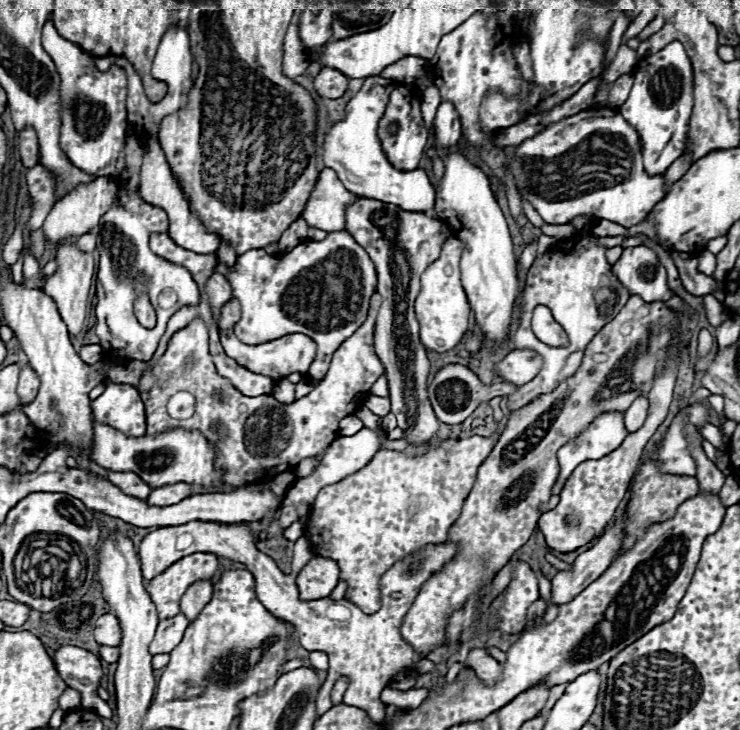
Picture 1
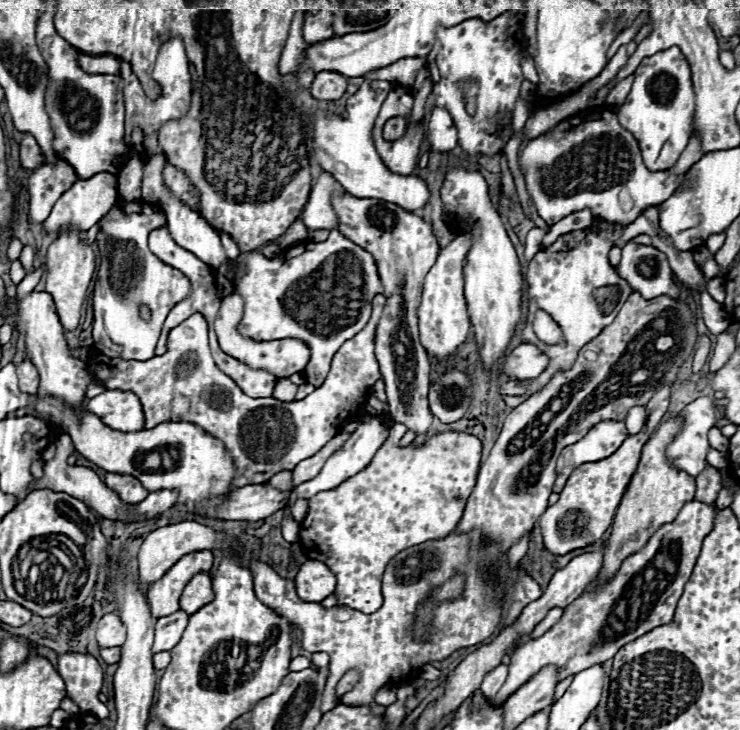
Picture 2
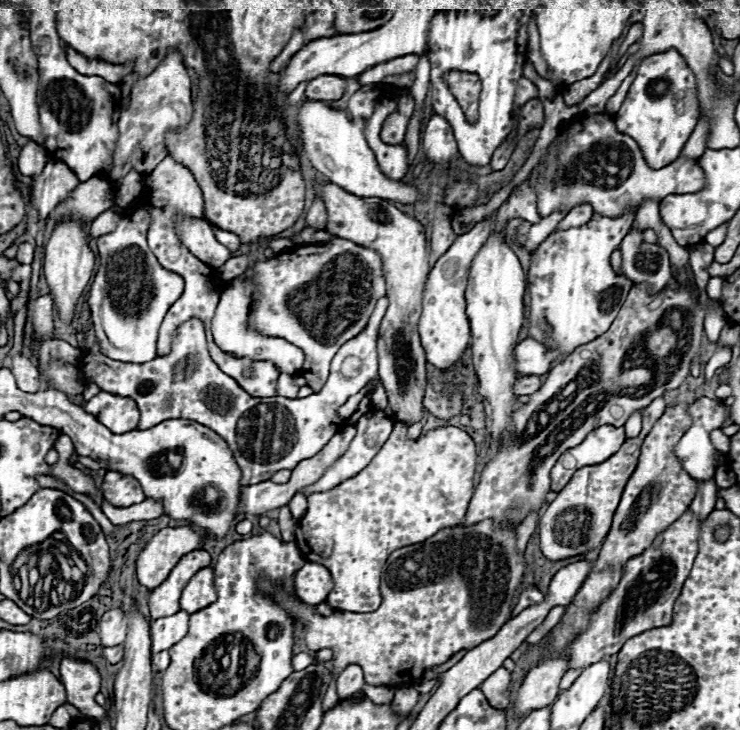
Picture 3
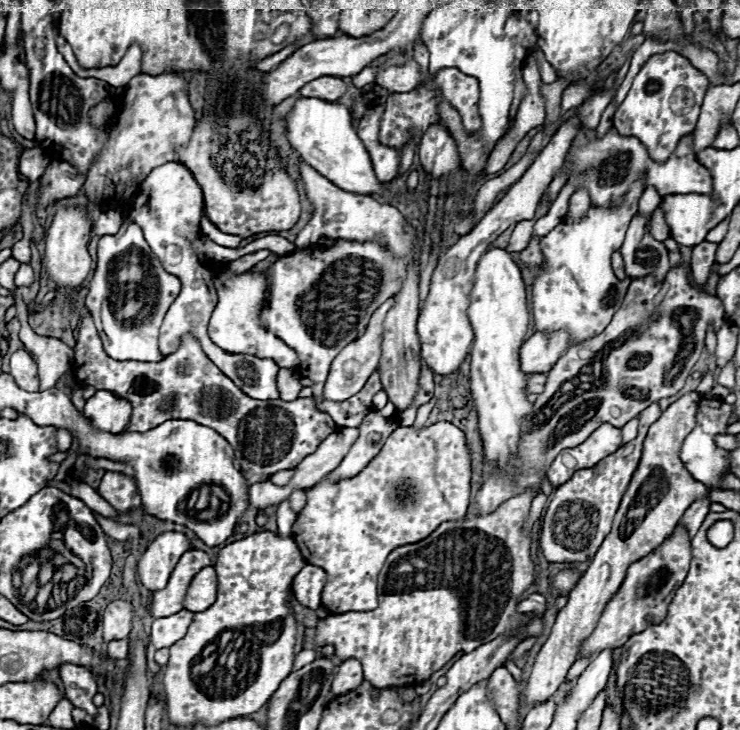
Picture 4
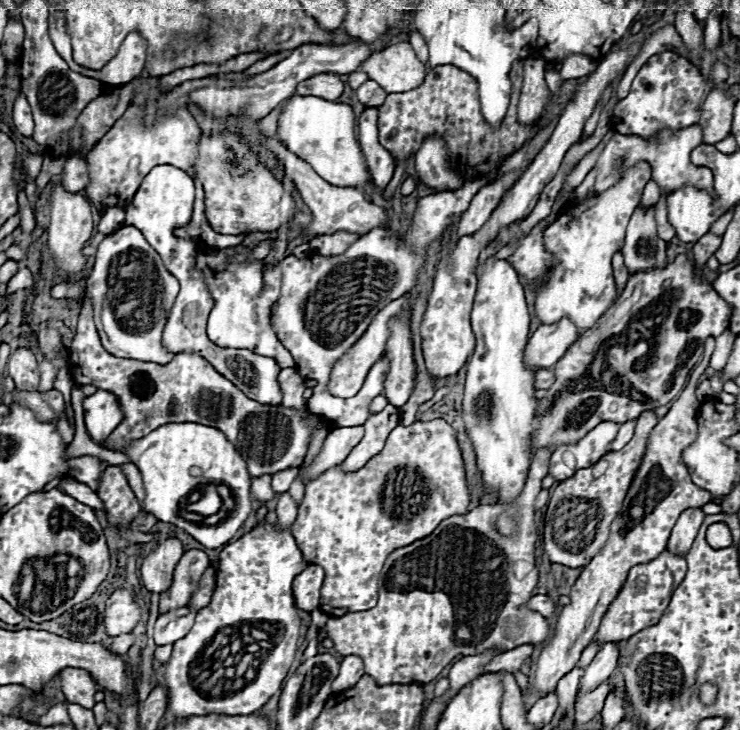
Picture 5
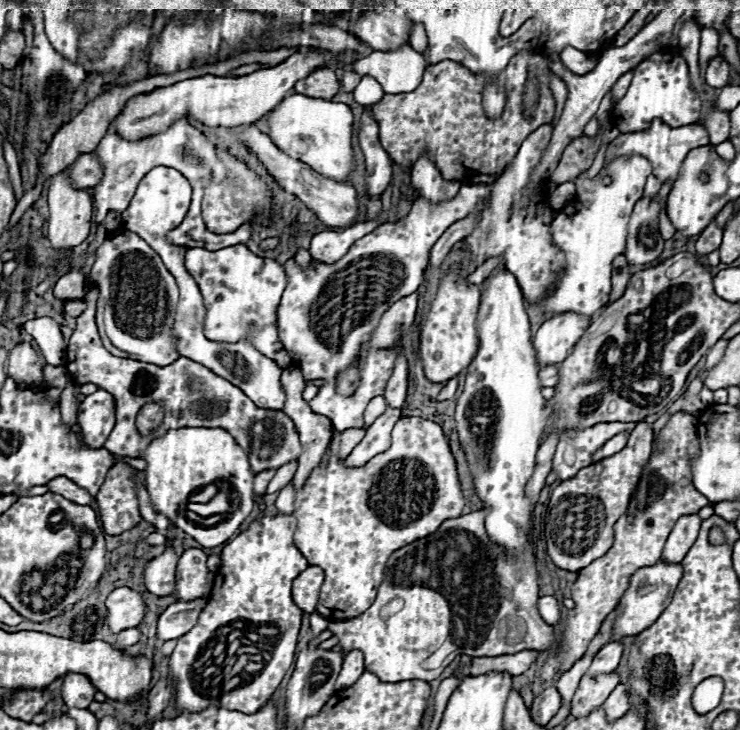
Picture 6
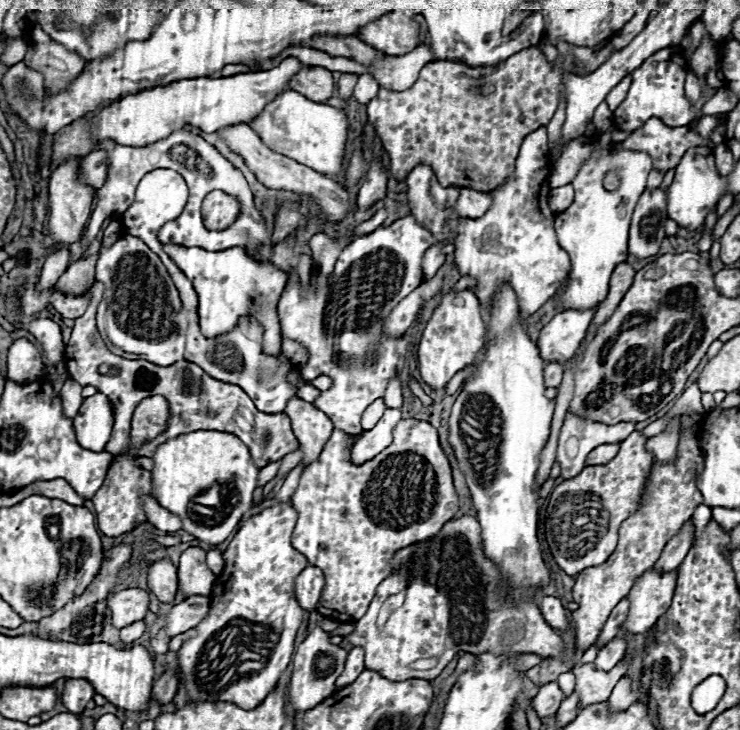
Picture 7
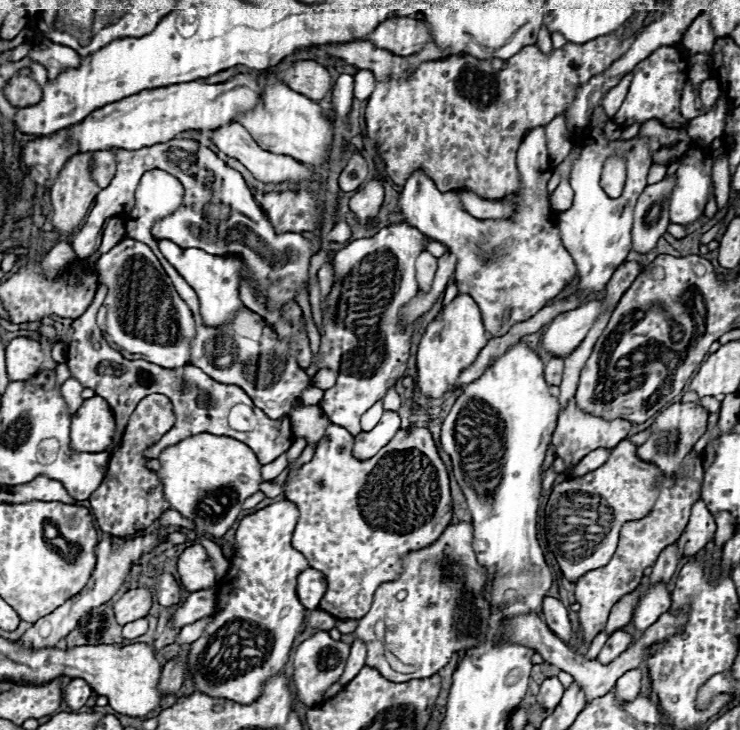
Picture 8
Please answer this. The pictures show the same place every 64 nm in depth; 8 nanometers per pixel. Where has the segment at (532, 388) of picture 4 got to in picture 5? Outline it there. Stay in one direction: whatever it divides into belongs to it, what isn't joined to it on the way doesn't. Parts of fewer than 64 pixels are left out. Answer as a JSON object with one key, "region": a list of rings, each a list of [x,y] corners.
{"region":[[[542,368],[542,370],[536,370],[536,384],[534,388],[536,390],[546,390],[554,384],[554,370],[552,368]]]}

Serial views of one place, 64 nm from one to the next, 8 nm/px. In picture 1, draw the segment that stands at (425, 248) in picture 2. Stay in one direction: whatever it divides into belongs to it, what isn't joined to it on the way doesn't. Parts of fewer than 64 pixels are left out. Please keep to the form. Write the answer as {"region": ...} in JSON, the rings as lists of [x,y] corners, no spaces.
{"region":[[[358,198],[346,208],[346,232],[370,254],[378,272],[378,292],[382,294],[382,306],[376,320],[376,356],[384,366],[388,378],[388,392],[392,412],[398,418],[398,426],[404,428],[404,436],[410,444],[426,444],[438,430],[438,420],[428,400],[428,372],[430,362],[426,348],[418,338],[418,320],[414,316],[414,302],[420,294],[420,276],[440,256],[440,248],[446,242],[444,224],[426,214],[406,212],[394,204],[380,200]]]}

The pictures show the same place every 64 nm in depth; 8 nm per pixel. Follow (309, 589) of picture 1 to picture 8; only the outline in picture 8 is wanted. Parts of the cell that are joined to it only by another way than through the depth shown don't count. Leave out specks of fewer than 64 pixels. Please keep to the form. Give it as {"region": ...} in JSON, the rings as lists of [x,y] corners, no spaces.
{"region":[[[308,568],[298,576],[298,586],[296,586],[298,600],[308,608],[316,610],[322,596],[326,594],[326,578],[322,572],[314,572],[314,568]]]}

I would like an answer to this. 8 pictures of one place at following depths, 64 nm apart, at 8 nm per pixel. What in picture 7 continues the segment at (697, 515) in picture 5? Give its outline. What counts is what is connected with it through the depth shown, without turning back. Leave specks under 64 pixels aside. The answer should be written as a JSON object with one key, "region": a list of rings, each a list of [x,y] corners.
{"region":[[[686,522],[680,528],[678,536],[674,536],[674,540],[670,540],[670,544],[666,544],[666,548],[662,550],[658,562],[654,564],[656,572],[672,572],[682,564],[684,556],[688,554],[692,546],[692,532],[694,532],[692,522]]]}

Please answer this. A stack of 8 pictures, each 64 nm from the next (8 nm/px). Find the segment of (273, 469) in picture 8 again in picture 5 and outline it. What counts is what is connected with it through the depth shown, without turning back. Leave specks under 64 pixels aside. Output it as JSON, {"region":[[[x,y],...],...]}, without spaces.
{"region":[[[264,474],[264,476],[258,476],[254,478],[252,482],[252,494],[254,494],[254,500],[260,500],[260,502],[268,502],[276,496],[276,492],[272,492],[270,488],[270,474]]]}

